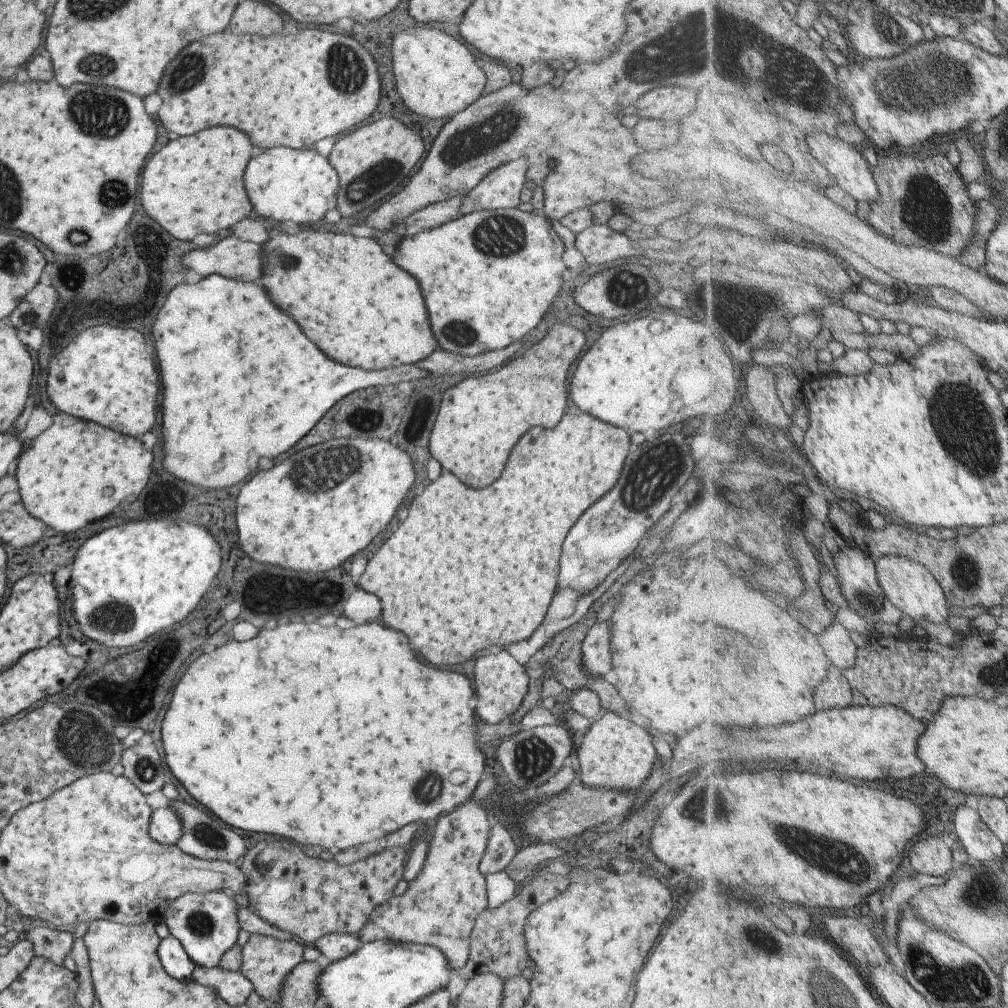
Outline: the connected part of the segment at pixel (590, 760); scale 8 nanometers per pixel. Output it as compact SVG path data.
M610 712L593 720L581 738L572 758L579 765L577 782L585 788L609 788L615 792L633 792L649 776L656 753L651 737L627 717Z

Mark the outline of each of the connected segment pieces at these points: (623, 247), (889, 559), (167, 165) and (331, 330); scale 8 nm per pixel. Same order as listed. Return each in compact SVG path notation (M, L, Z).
M590 225L575 234L575 249L585 259L587 266L641 256L635 242L606 225Z
M881 556L876 560L879 584L892 605L899 608L913 621L926 620L933 624L945 624L951 614L948 598L936 576L925 565L903 556Z
M215 126L195 136L179 136L149 156L139 176L141 208L173 238L189 242L198 234L231 228L252 211L243 187L243 168L251 158L251 144L235 128Z
M301 226L297 232L272 233L261 248L261 288L271 296L277 308L291 316L301 332L317 344L331 360L367 371L417 364L435 348L429 330L425 306L417 282L381 252L375 241L355 238L350 233L318 232Z

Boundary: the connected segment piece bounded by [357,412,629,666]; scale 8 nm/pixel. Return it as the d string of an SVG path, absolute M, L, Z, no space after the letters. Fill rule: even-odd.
M573 412L573 416L564 414L551 430L527 430L513 446L501 476L485 488L473 490L441 470L437 480L409 502L405 520L369 558L357 585L379 598L383 624L403 632L411 650L433 666L463 662L491 644L504 648L528 639L541 626L556 592L559 550L565 534L599 496L617 483L627 446L629 436L623 428L609 426L589 414L575 416ZM435 642L441 646L437 652L453 656L453 660L431 660Z

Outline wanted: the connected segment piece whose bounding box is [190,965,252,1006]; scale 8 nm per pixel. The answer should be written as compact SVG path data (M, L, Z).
M194 966L190 979L196 984L211 988L229 1006L246 1004L251 984L237 972L227 972L221 968Z

